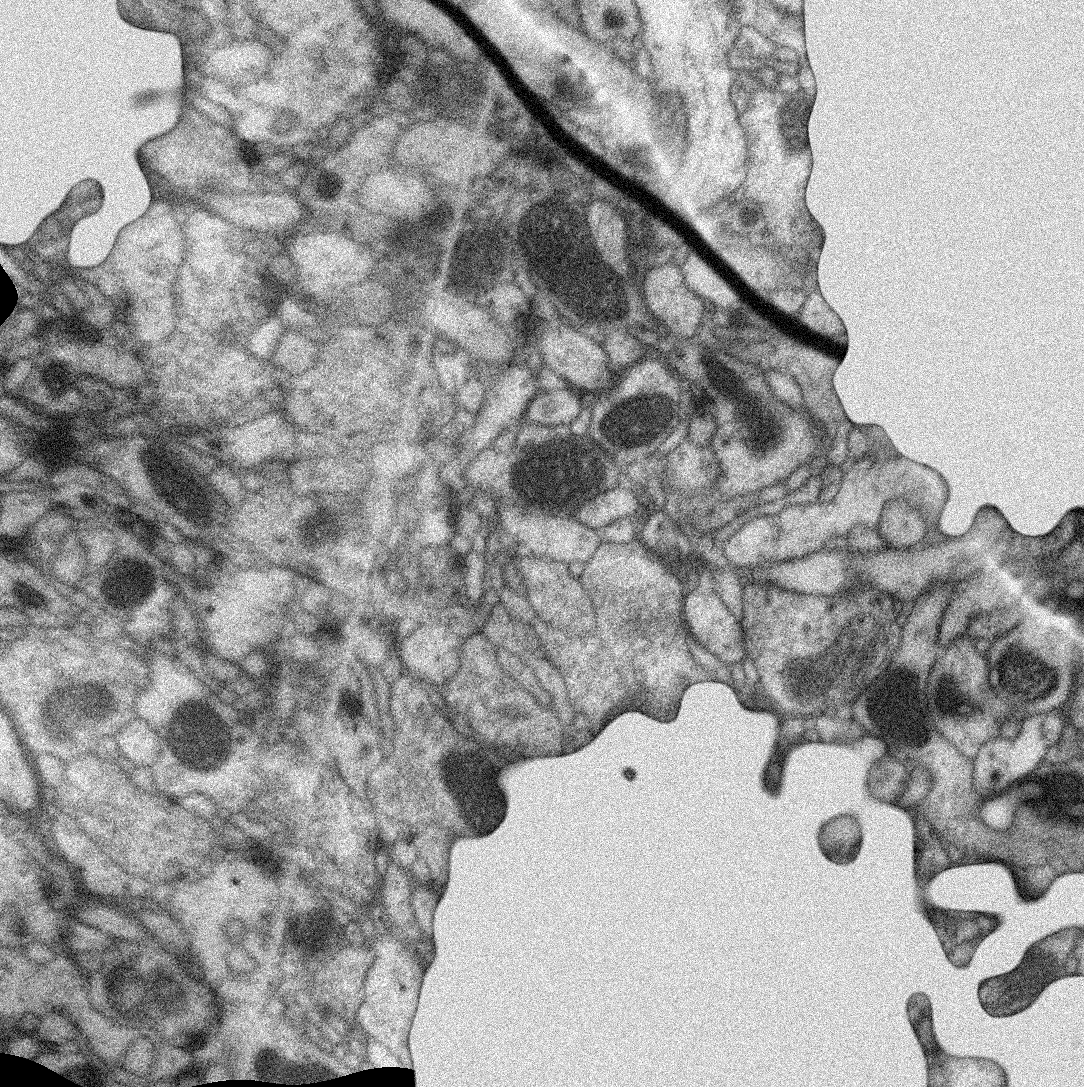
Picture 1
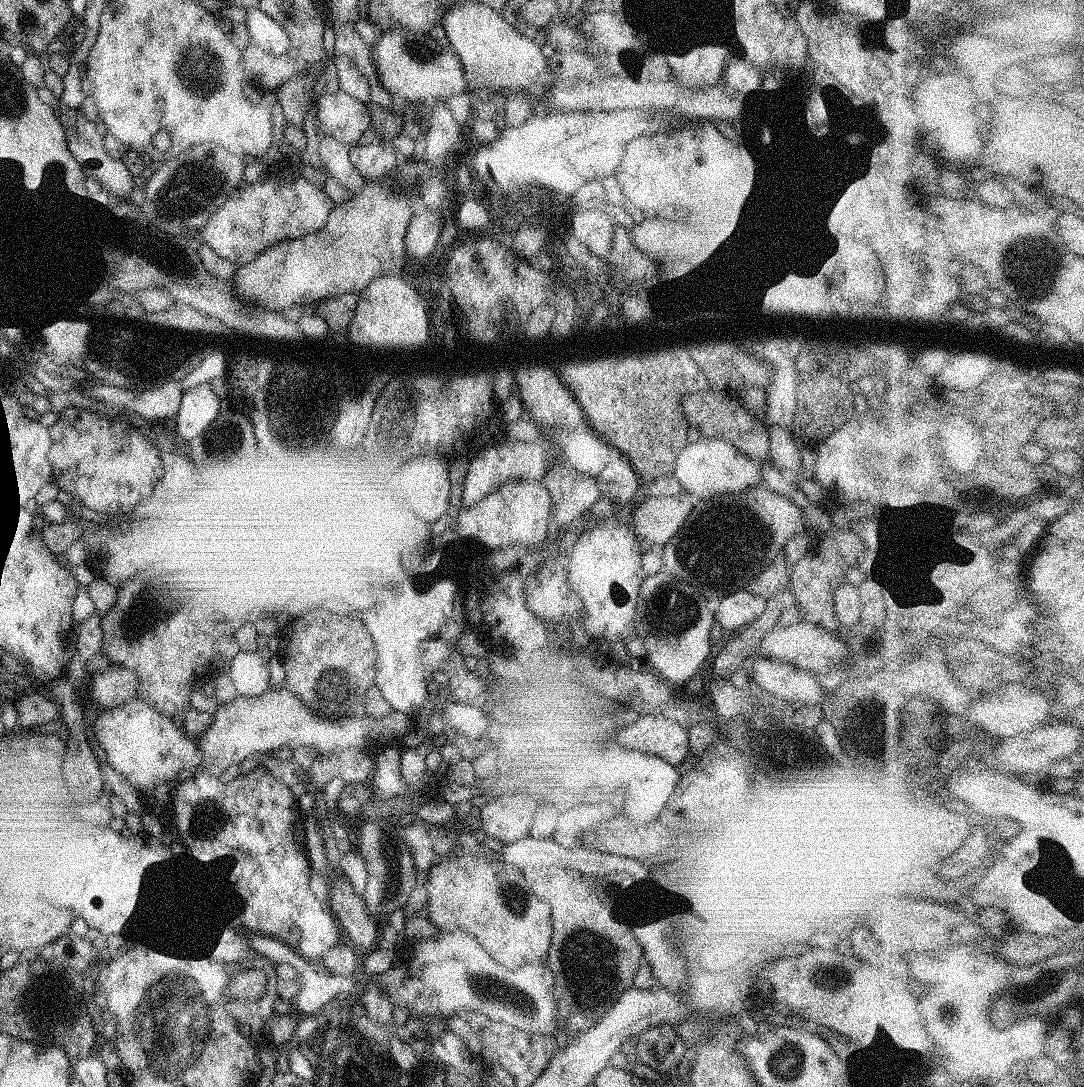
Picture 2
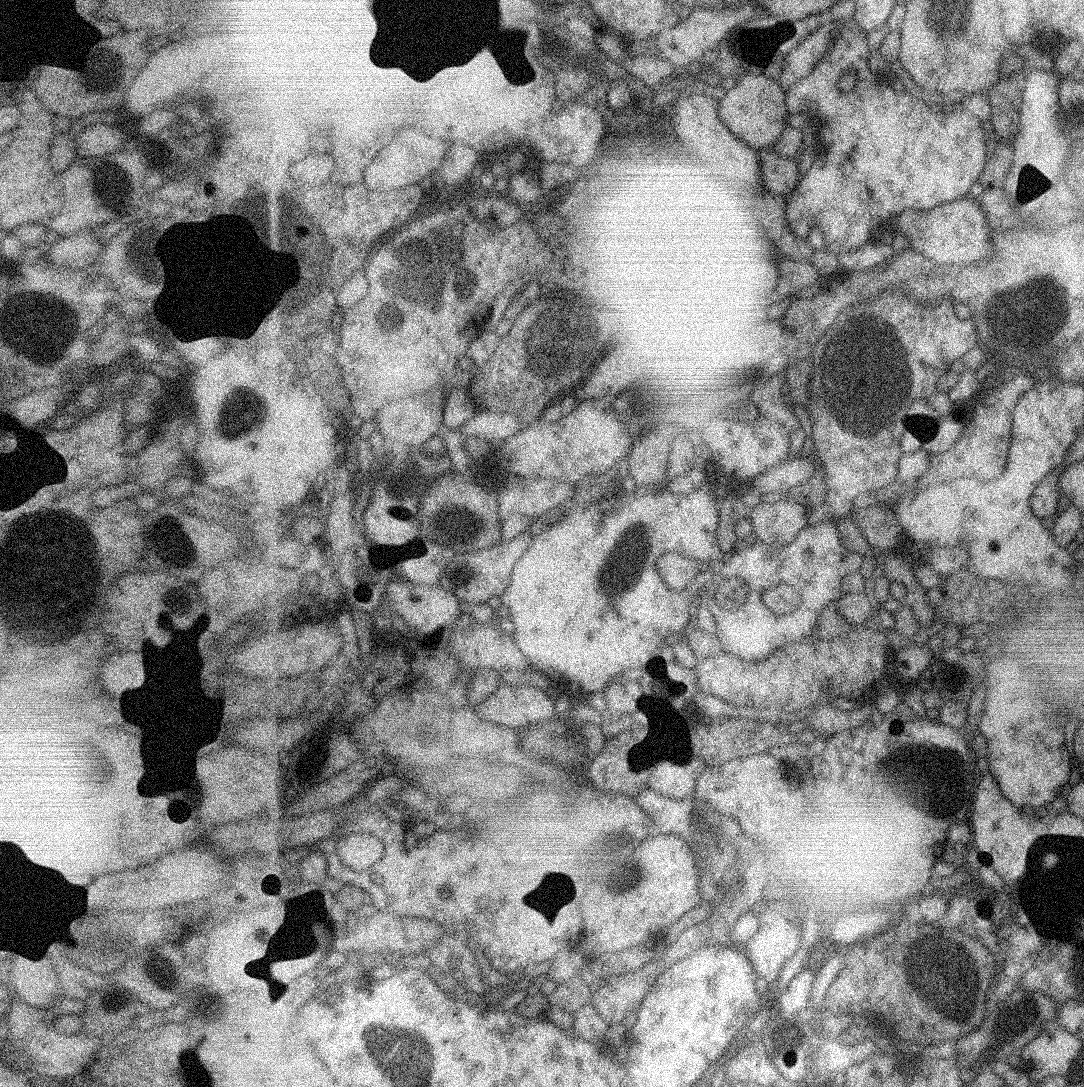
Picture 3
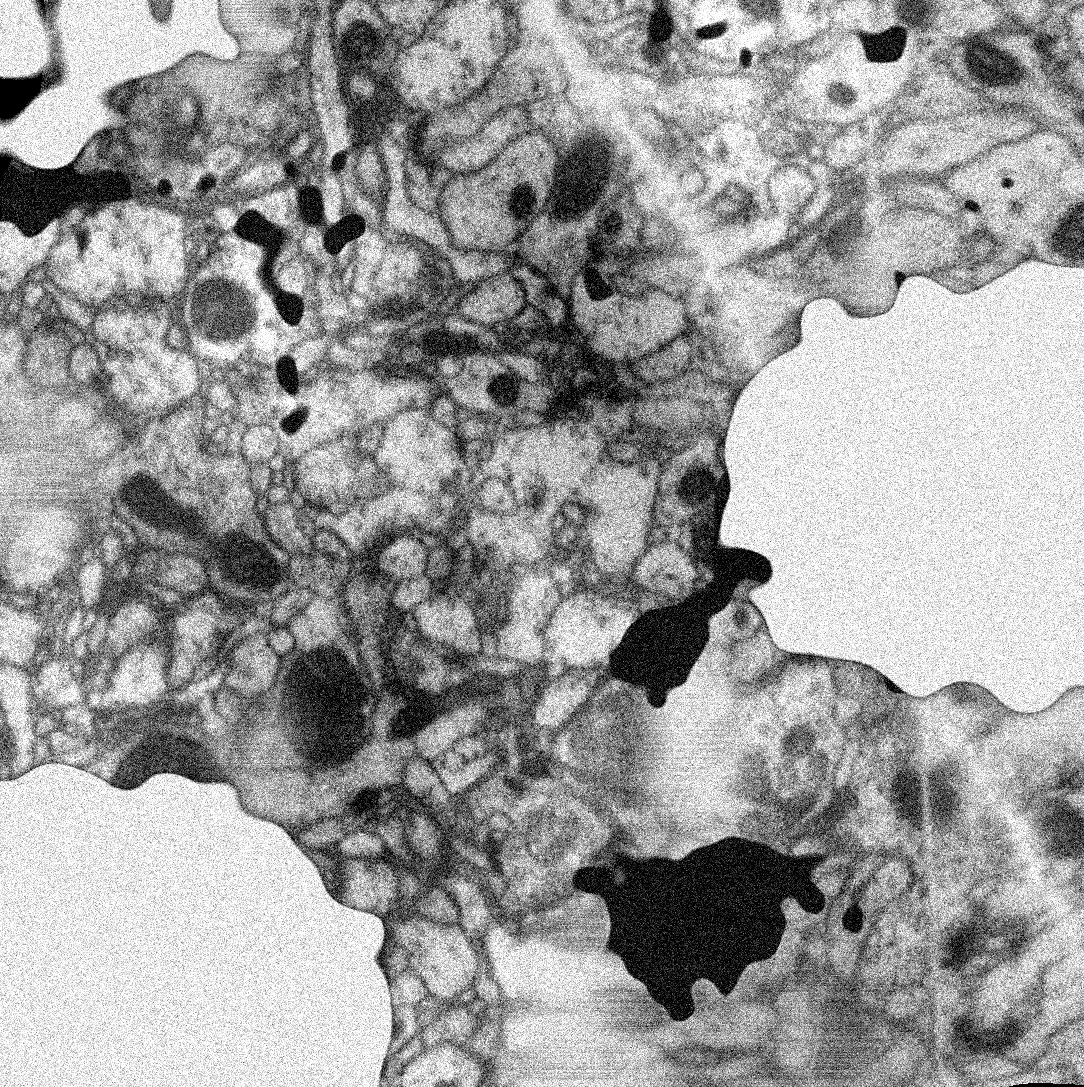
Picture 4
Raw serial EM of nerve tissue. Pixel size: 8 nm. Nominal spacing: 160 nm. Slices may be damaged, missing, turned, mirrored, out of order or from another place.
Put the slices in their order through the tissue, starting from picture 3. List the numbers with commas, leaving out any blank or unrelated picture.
3, 4, 2, 1

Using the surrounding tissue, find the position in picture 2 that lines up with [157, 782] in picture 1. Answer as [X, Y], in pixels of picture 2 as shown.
[1047, 205]

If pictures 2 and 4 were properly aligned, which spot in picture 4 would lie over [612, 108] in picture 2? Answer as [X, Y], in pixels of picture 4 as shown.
[654, 1026]

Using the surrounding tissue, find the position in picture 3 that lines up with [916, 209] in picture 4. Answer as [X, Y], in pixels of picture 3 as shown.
[232, 814]

